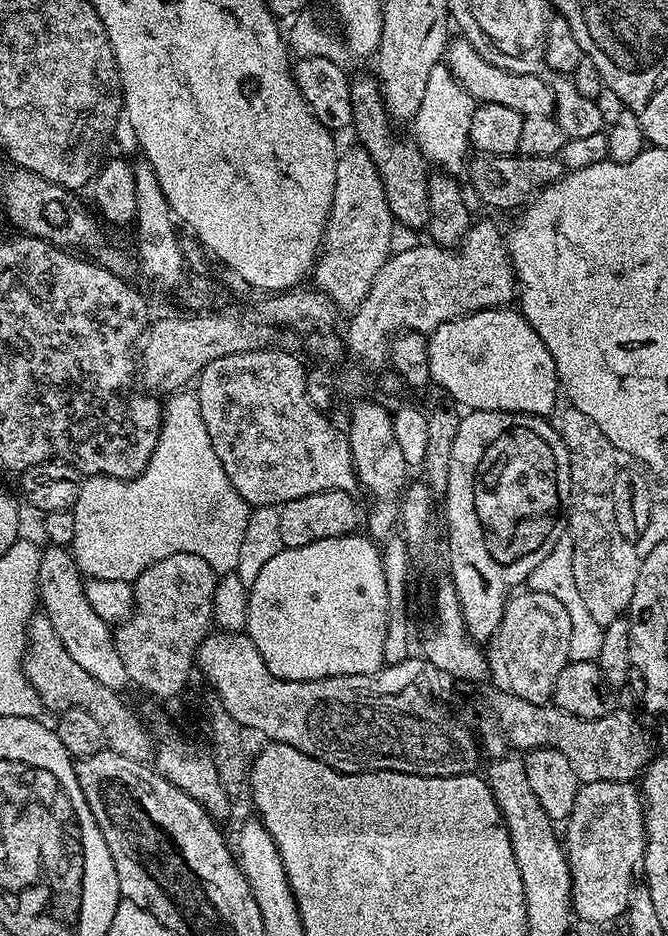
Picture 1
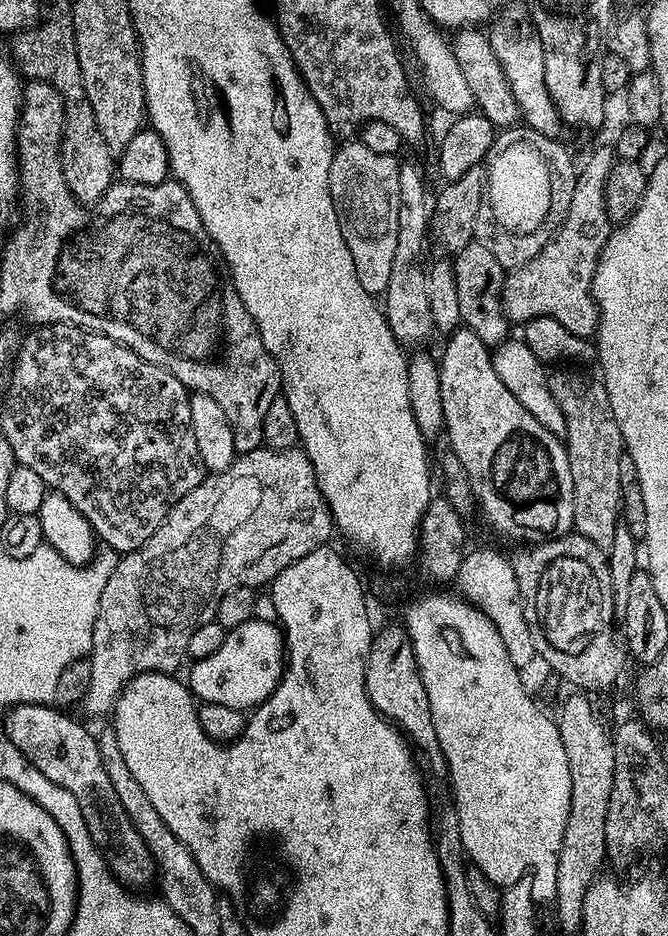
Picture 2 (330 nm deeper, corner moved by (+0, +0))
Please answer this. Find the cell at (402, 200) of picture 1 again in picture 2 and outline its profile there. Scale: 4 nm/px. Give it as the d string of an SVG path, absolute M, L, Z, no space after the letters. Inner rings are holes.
M483 242L467 244L455 253L454 270L457 278L458 305L461 321L467 331L478 334L481 345L495 350L509 339L510 321L504 313L505 265L498 262L496 255Z

